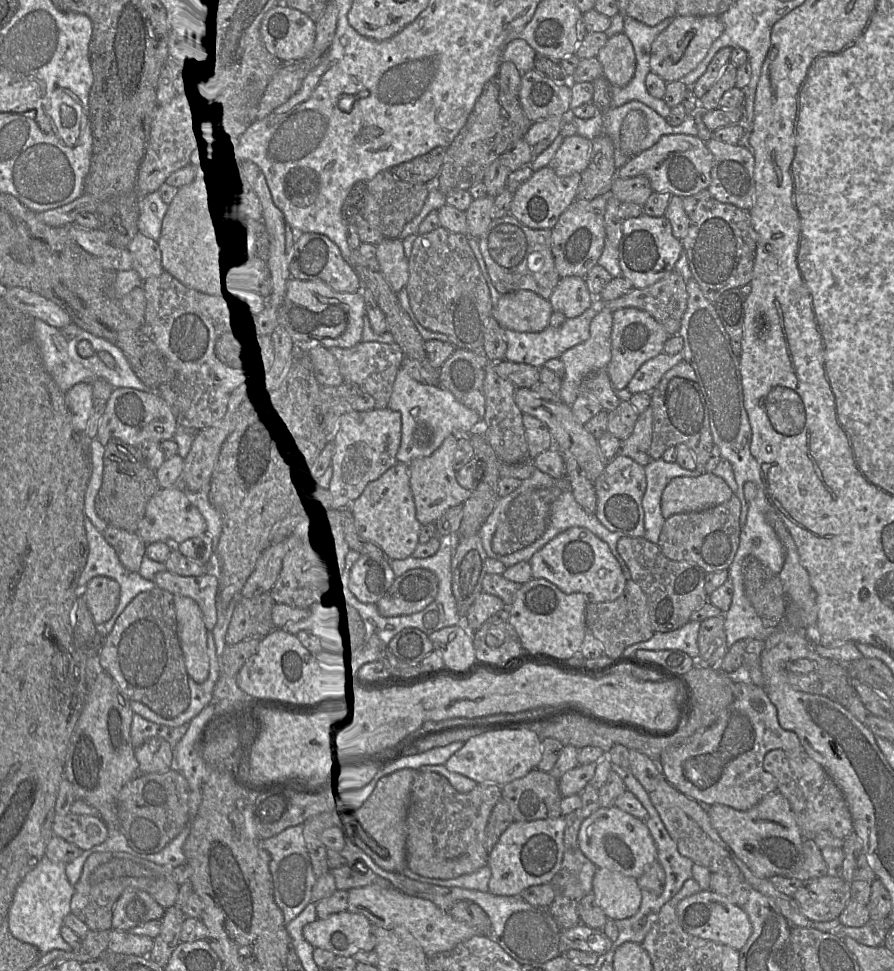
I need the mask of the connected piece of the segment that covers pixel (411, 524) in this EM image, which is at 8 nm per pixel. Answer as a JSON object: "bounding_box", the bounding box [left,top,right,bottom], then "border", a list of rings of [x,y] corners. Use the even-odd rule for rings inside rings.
{"bounding_box":[352,461,422,560],"border":[[[397,461],[379,478],[368,483],[362,494],[352,502],[352,512],[360,533],[377,544],[389,560],[412,556],[419,544],[422,524],[416,517],[409,464]]]}

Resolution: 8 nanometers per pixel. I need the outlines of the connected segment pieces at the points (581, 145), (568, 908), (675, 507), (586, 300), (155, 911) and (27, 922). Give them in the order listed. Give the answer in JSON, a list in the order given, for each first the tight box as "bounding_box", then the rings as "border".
[{"bounding_box":[548,134,592,176],"border":[[[579,134],[565,137],[548,166],[558,176],[581,174],[590,162],[591,150],[592,140]]]},{"bounding_box":[548,783,601,929],"border":[[[588,783],[579,795],[581,798],[581,806],[565,816],[563,860],[560,870],[550,882],[555,897],[552,904],[548,907],[548,911],[560,929],[572,928],[580,924],[581,921],[577,910],[578,903],[584,896],[592,892],[593,877],[597,870],[596,865],[581,851],[578,844],[578,833],[582,822],[601,807],[599,793],[598,790],[594,789]]]},{"bounding_box":[662,473,733,519],"border":[[[713,473],[675,477],[662,493],[662,516],[667,519],[675,514],[707,510],[727,502],[733,495],[725,480]]]},{"bounding_box":[549,277,596,318],"border":[[[562,277],[555,287],[549,302],[554,311],[559,311],[566,318],[576,318],[590,308],[596,297],[588,290],[584,277]]]},{"bounding_box":[112,888,165,931],"border":[[[127,888],[113,906],[112,929],[128,931],[145,922],[162,919],[165,910],[146,891]]]},{"bounding_box":[9,856,74,954],"border":[[[44,856],[18,885],[9,908],[11,934],[22,942],[34,945],[42,954],[54,949],[73,951],[60,932],[65,916],[71,913],[70,902],[74,893],[65,866],[64,863],[54,862]]]}]

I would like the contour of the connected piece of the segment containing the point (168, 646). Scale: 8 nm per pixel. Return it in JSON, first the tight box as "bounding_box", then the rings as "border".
{"bounding_box":[98,587,189,719],"border":[[[155,587],[135,596],[119,615],[111,632],[103,638],[98,660],[99,668],[117,682],[130,701],[140,702],[166,719],[176,718],[188,708],[189,675],[177,632],[174,595],[169,591]]]}

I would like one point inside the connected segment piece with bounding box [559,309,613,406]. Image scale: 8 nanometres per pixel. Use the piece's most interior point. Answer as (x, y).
(594, 354)

